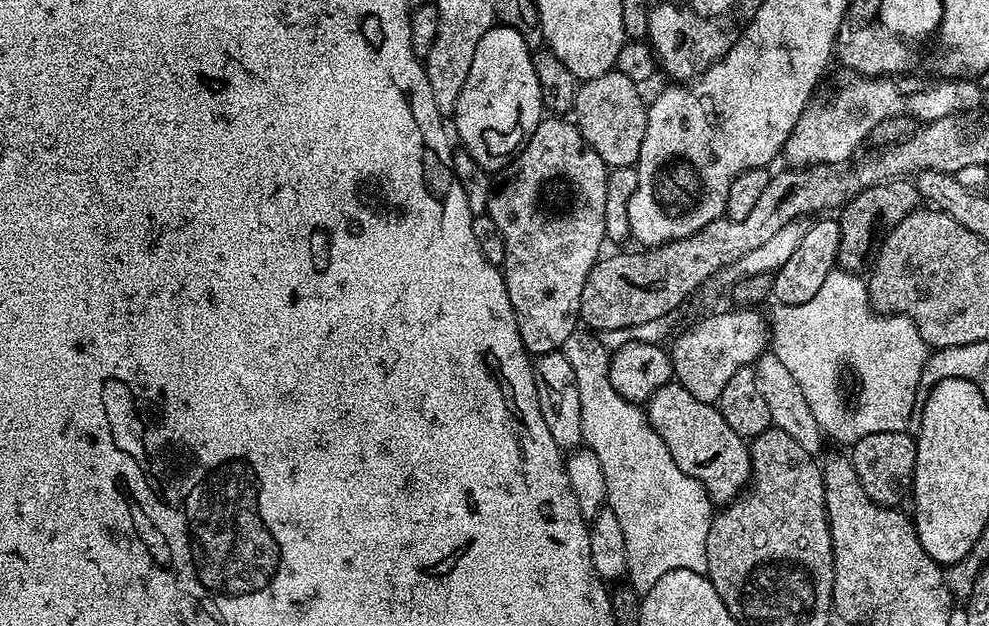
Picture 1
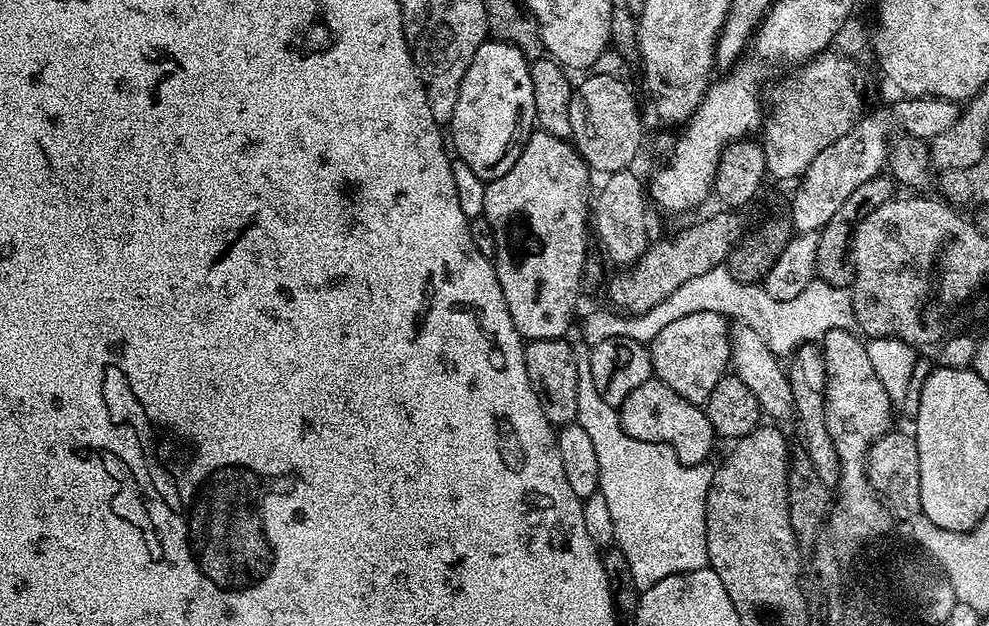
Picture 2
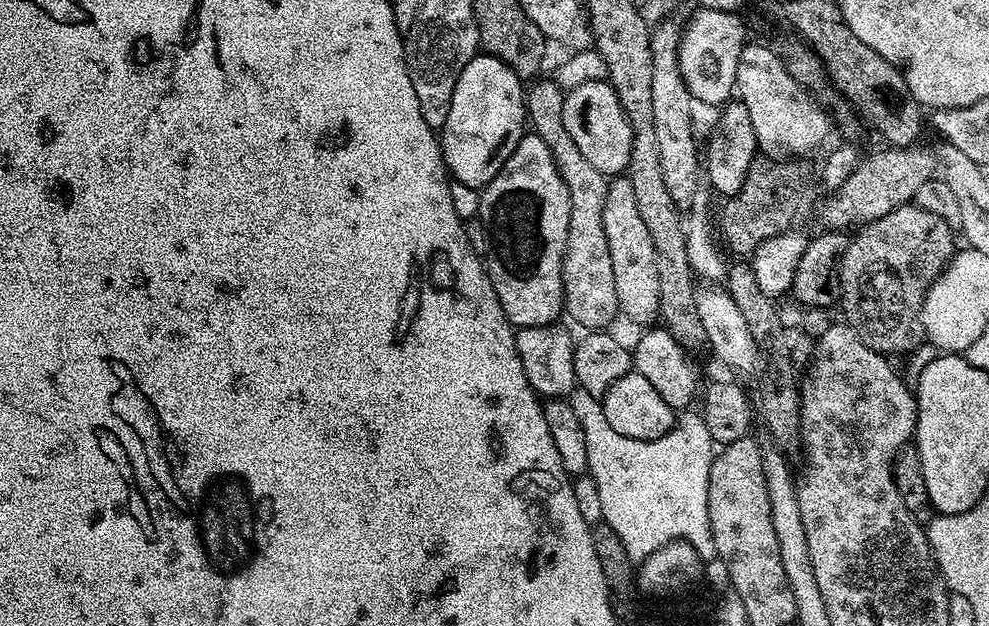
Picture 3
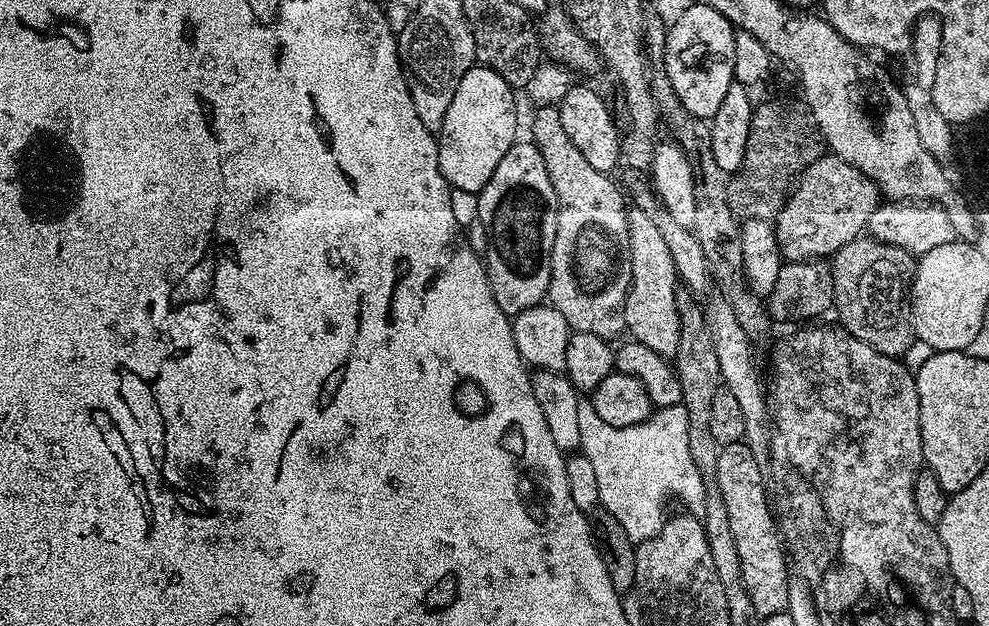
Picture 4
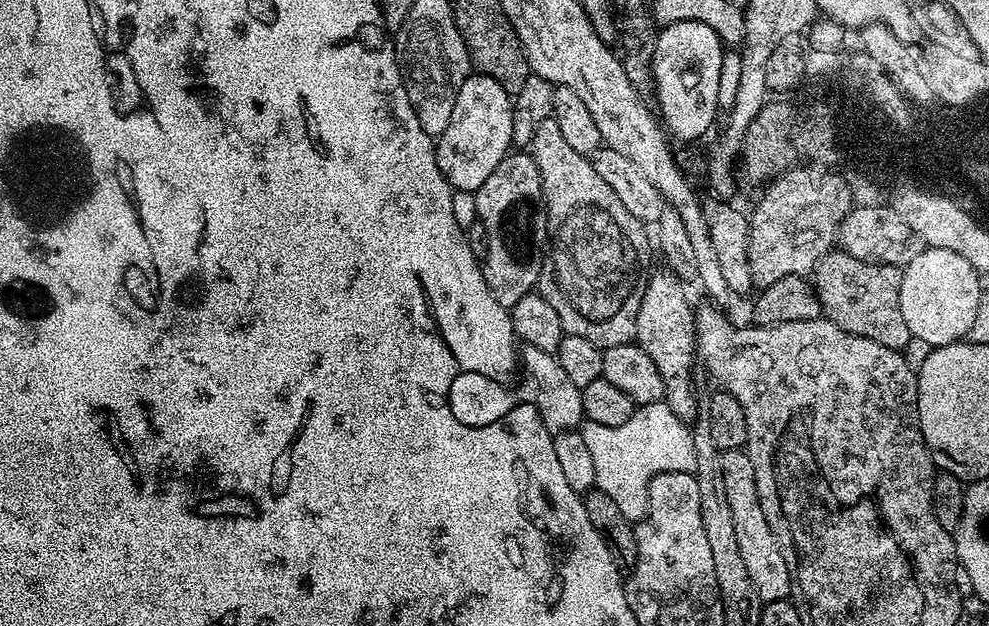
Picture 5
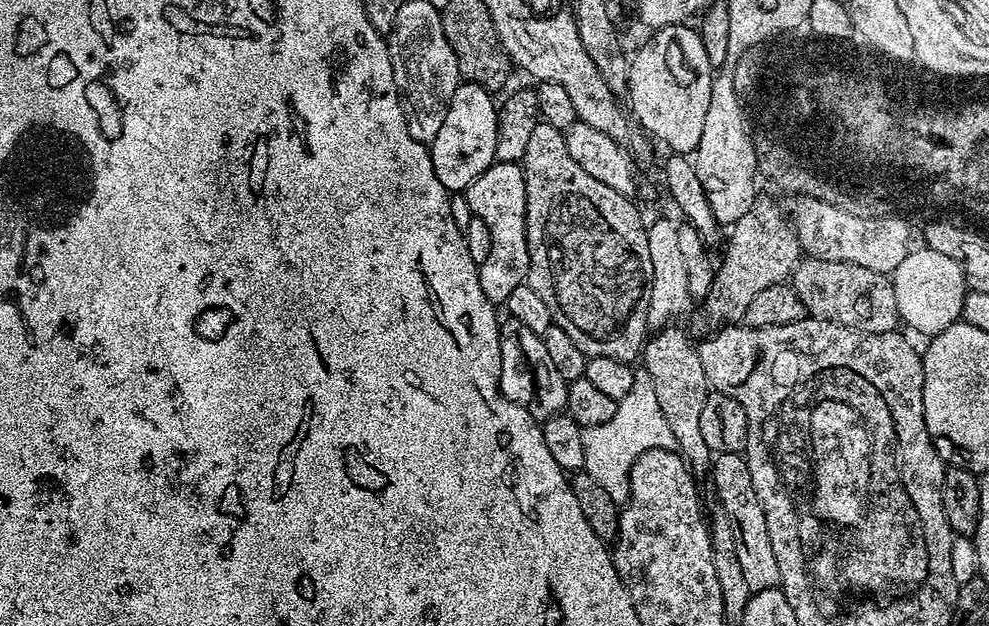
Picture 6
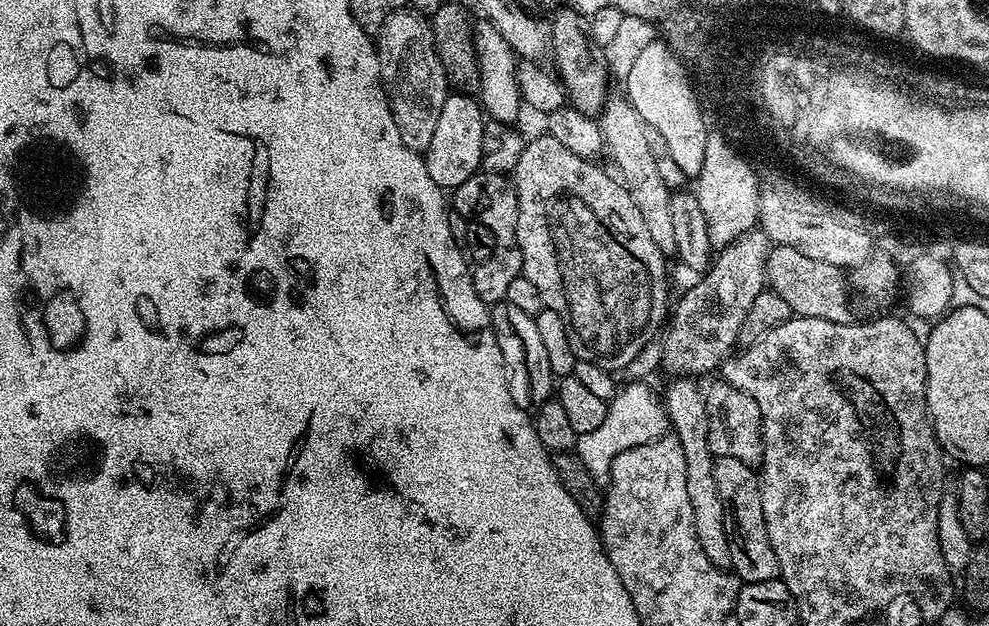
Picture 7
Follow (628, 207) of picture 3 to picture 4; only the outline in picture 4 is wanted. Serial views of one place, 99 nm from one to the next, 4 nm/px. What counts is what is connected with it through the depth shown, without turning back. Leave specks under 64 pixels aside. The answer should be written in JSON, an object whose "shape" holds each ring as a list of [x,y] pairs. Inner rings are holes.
{"shape":[[[635,206],[628,208],[628,261],[632,281],[628,287],[624,307],[624,327],[627,335],[642,342],[642,346],[650,346],[654,354],[665,358],[675,357],[680,327],[676,305],[678,277],[674,260],[658,226],[654,226]]]}

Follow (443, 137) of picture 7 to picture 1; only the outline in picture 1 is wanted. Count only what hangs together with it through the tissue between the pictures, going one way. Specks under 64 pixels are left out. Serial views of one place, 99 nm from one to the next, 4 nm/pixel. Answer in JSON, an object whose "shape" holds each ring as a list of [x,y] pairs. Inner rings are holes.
{"shape":[[[501,23],[486,30],[478,50],[474,50],[474,62],[470,62],[462,94],[458,94],[455,139],[460,139],[470,158],[490,174],[499,173],[511,161],[546,112],[538,74],[534,74],[533,49],[528,48],[524,36],[521,29]]]}

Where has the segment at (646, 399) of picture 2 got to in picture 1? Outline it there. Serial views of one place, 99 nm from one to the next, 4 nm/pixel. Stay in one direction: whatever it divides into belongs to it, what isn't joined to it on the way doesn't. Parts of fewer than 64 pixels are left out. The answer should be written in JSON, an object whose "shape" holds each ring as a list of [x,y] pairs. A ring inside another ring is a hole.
{"shape":[[[673,382],[662,386],[662,390],[655,392],[646,401],[646,411],[650,426],[656,431],[658,438],[662,438],[662,442],[666,442],[666,450],[670,450],[676,465],[700,482],[700,485],[707,490],[713,505],[727,506],[731,504],[748,487],[752,479],[752,454],[749,445],[746,443],[745,437],[730,430],[726,418],[722,418],[716,404],[698,402],[698,398],[694,398],[694,394],[690,394],[690,390]]]}

